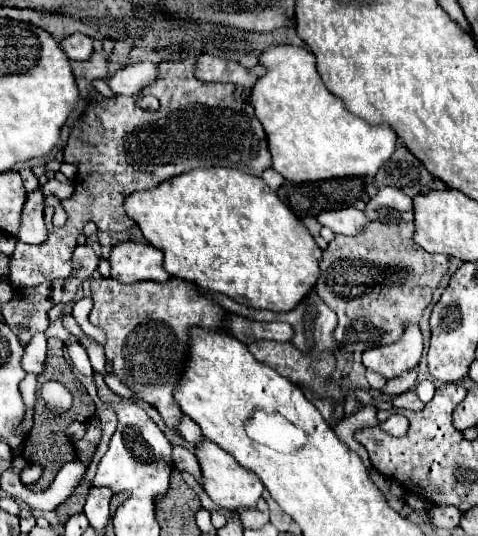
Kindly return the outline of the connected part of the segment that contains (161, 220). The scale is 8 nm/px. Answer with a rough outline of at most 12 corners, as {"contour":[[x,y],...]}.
{"contour":[[196,168],[124,202],[164,270],[254,310],[322,250],[258,176]]}

